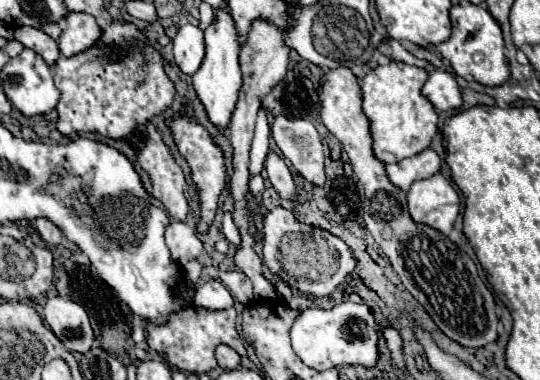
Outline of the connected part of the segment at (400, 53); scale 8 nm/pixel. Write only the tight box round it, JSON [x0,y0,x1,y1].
[387,39,433,71]

